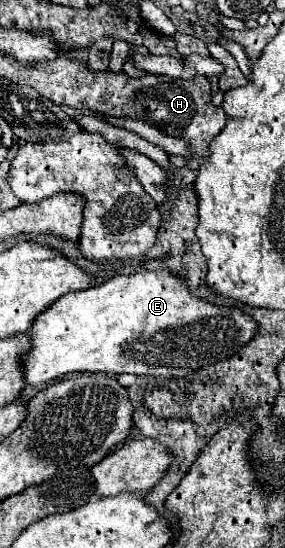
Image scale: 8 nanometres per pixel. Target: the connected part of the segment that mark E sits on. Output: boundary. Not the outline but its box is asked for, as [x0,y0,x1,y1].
[20,269,256,387]

